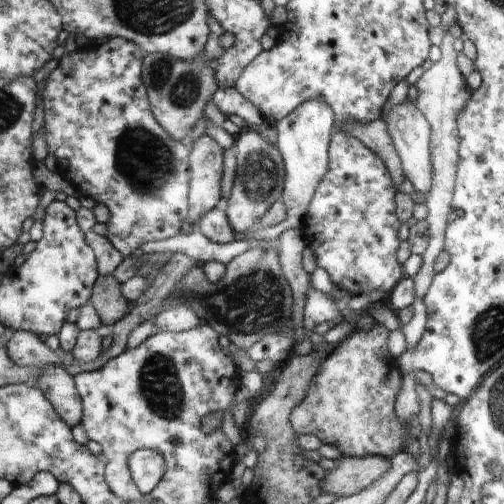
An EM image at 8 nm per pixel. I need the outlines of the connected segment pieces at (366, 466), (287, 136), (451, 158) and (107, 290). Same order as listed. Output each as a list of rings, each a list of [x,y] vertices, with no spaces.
[[[380,456],[356,459],[340,457],[336,468],[328,470],[321,481],[321,490],[327,494],[346,497],[357,494],[380,479],[391,466],[391,460]]]
[[[313,97],[302,102],[295,110],[292,110],[285,118],[278,121],[275,125],[278,132],[276,140],[277,150],[281,153],[283,161],[285,180],[282,201],[287,209],[286,219],[279,224],[260,230],[249,232],[243,238],[245,242],[268,243],[277,242],[280,234],[288,229],[302,227],[307,216],[307,209],[310,200],[313,198],[318,182],[328,171],[328,152],[329,145],[334,134],[333,113],[326,101],[319,97]]]
[[[446,28],[446,34],[443,36],[442,43],[439,45],[440,52],[442,53],[442,58],[438,62],[432,64],[424,74],[420,76],[418,82],[415,86],[418,89],[418,98],[416,98],[415,106],[420,110],[420,113],[426,118],[428,125],[430,126],[431,131],[431,142],[430,142],[430,151],[431,151],[431,160],[432,160],[432,172],[433,172],[433,186],[428,194],[428,197],[425,198],[426,208],[428,209],[428,217],[425,219],[428,224],[429,231],[429,242],[426,251],[421,255],[422,265],[420,270],[413,279],[413,286],[415,289],[416,299],[422,299],[426,295],[428,288],[430,287],[432,278],[435,276],[433,272],[433,265],[443,252],[443,237],[445,236],[445,229],[447,226],[447,217],[450,213],[451,201],[453,198],[453,189],[455,188],[455,175],[457,172],[458,162],[459,162],[459,137],[457,130],[457,119],[458,116],[463,112],[463,109],[466,107],[466,104],[470,101],[472,89],[468,86],[467,80],[462,77],[462,74],[457,68],[457,53],[453,48],[454,38],[448,33]]]
[[[112,275],[97,278],[90,303],[102,325],[121,321],[131,308],[131,303],[122,294],[121,284]]]

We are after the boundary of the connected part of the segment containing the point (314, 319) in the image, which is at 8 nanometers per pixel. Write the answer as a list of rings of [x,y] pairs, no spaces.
[[[311,285],[307,291],[306,307],[304,308],[304,329],[306,333],[312,334],[316,326],[327,320],[336,320],[337,325],[341,325],[344,319],[330,296],[316,290]]]

